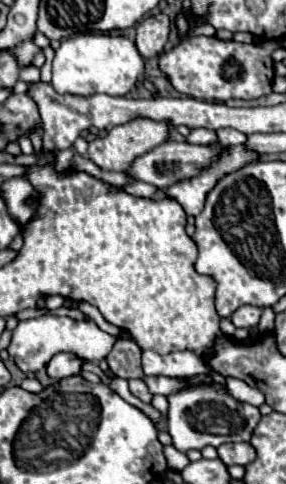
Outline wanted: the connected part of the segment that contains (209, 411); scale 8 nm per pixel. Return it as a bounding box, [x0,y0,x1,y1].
[167,379,261,453]

